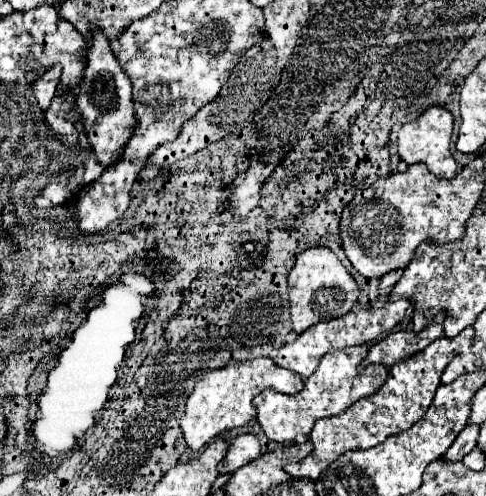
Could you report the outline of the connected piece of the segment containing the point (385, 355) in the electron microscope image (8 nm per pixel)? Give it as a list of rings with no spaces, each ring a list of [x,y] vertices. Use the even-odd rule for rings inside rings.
[[[395,331],[385,335],[381,341],[375,341],[369,349],[369,355],[363,363],[383,363],[385,367],[391,367],[395,361],[411,357],[413,353],[421,351],[423,339],[415,331]]]

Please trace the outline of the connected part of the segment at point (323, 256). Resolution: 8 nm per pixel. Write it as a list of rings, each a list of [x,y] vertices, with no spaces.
[[[311,247],[299,253],[297,263],[289,273],[289,301],[291,301],[291,323],[293,331],[301,335],[315,323],[337,319],[351,311],[357,303],[359,287],[349,271],[341,265],[335,253],[327,247]]]

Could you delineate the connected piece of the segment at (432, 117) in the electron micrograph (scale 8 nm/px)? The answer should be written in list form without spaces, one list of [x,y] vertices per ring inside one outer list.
[[[431,105],[421,117],[417,117],[411,123],[405,123],[399,129],[399,143],[397,143],[399,157],[409,165],[425,163],[433,175],[451,179],[457,175],[457,163],[451,155],[451,133],[453,133],[453,115],[439,105]]]

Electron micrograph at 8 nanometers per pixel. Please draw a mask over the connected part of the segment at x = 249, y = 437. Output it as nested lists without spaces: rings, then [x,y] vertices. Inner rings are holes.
[[[243,433],[237,439],[233,439],[227,457],[219,463],[219,473],[233,473],[245,463],[257,459],[261,455],[261,445],[255,433]]]

